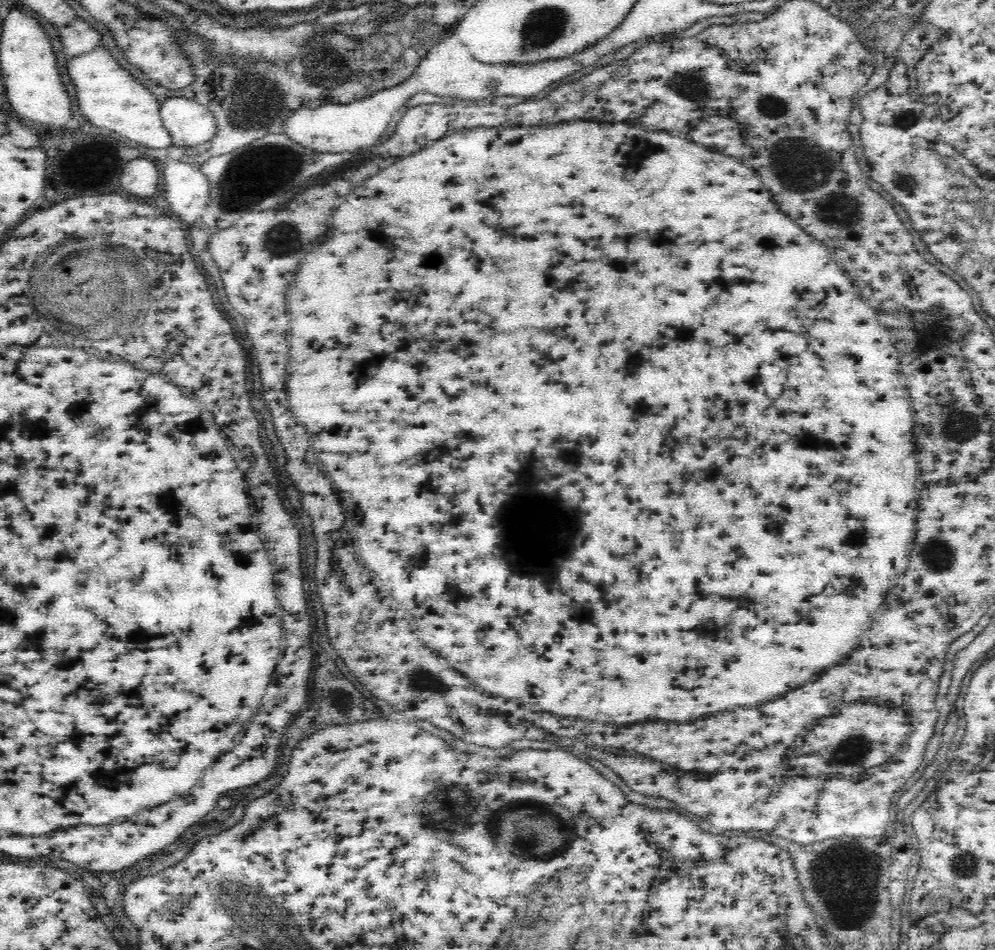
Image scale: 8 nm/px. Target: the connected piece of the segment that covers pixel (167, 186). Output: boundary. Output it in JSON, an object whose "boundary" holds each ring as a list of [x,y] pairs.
{"boundary":[[[182,161],[166,162],[164,168],[160,167],[164,174],[164,192],[170,204],[170,214],[182,222],[194,224],[202,218],[208,206],[208,180],[196,166]]]}

